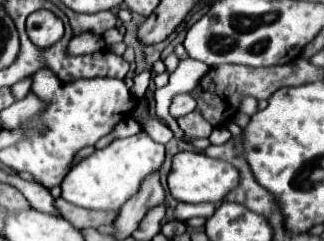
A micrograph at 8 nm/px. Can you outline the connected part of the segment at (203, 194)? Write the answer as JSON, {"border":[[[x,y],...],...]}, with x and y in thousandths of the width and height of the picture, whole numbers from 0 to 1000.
{"border":[[[614,627],[546,635],[534,651],[534,685],[515,726],[522,801],[546,834],[565,834],[565,842],[664,842],[664,851],[676,851],[688,834],[688,817],[731,768],[731,751],[738,751],[738,718],[719,685],[676,668],[676,660],[651,660]]]}

